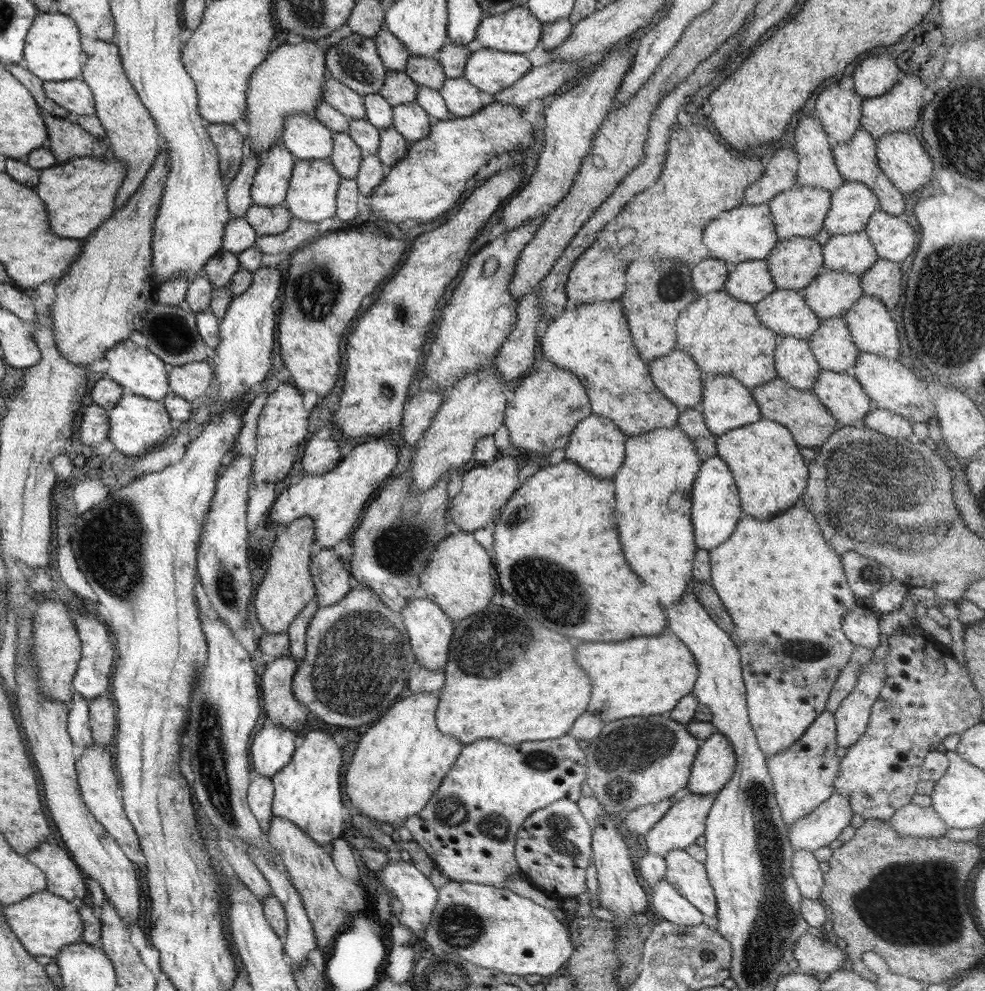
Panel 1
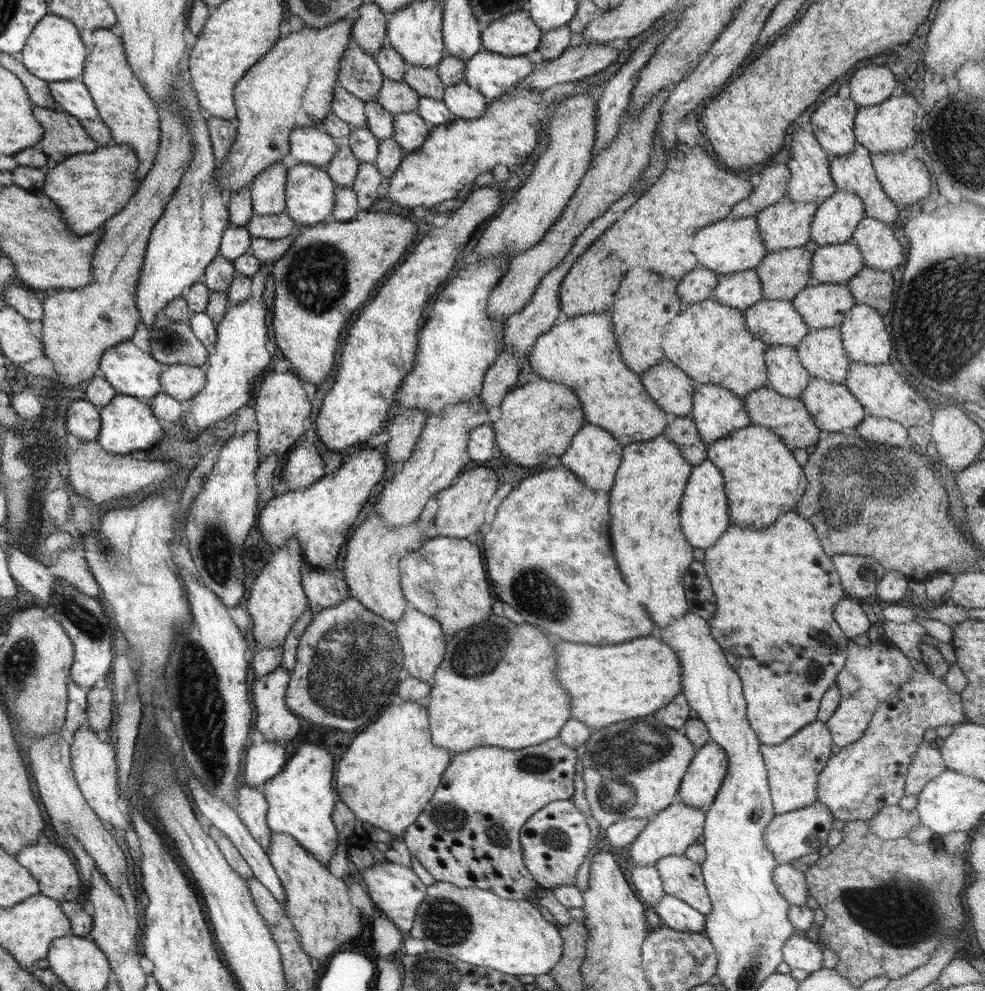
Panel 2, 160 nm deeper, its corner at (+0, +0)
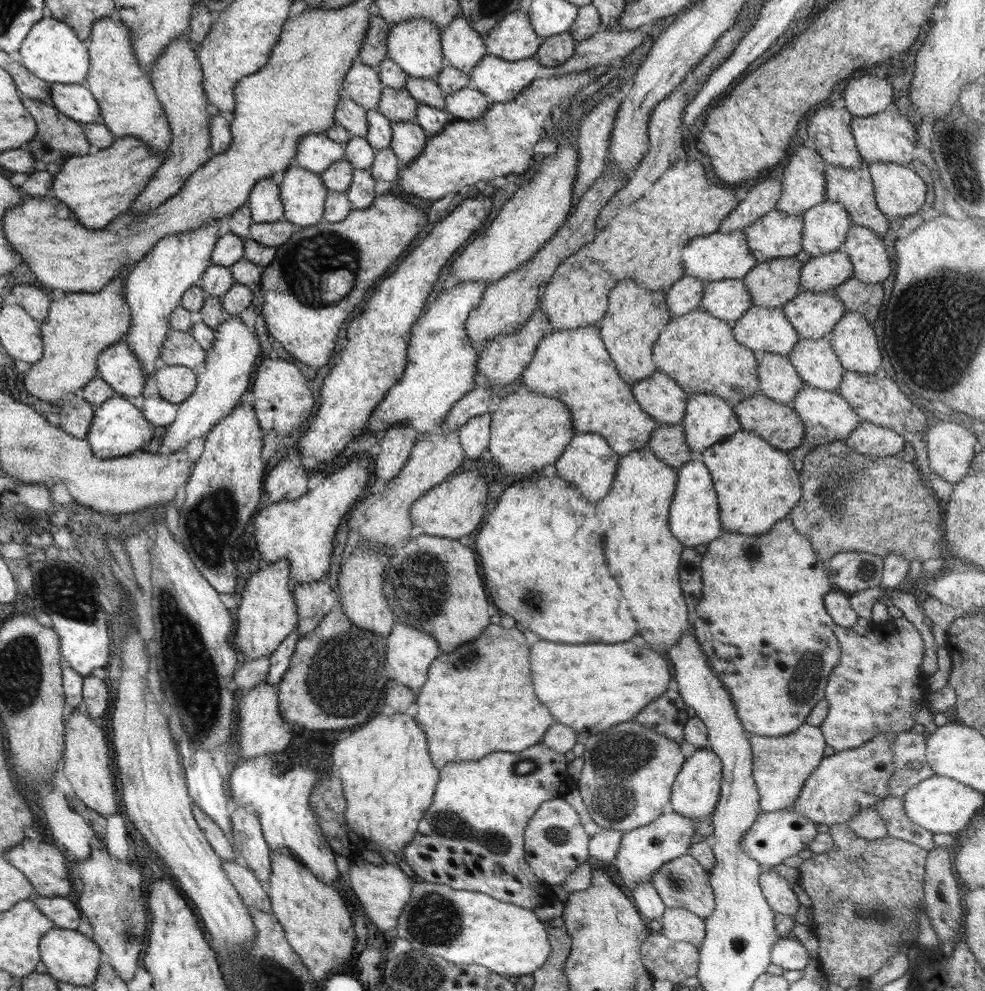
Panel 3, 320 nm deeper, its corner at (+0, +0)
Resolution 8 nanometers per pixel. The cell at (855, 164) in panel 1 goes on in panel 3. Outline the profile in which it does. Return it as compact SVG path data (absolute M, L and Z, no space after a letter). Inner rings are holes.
M863 160L862 166L858 170L848 170L841 166L827 164L825 168L825 200L839 202L846 208L853 225L860 225L869 228L871 232L878 236L883 236L888 230L890 220L886 215L878 210L876 206L874 187L871 174L868 168L869 163Z

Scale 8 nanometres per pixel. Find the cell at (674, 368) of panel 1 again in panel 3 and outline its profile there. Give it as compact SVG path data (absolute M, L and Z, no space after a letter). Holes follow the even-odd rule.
M655 370L652 376L633 384L631 391L640 409L659 426L681 425L689 395L667 374Z

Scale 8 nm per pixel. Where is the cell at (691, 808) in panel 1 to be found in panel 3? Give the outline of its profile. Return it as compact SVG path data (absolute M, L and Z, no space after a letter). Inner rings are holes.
M665 810L654 822L648 826L629 830L622 835L617 848L614 867L622 876L622 882L630 891L639 886L639 882L648 882L652 875L665 863L688 854L694 838L694 818L686 818L671 810Z

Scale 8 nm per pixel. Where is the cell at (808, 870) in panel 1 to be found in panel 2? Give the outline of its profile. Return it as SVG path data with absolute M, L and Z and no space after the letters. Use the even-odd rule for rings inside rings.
M791 862L776 865L773 870L773 881L778 893L791 906L807 906L810 892L806 889L805 874L801 870L796 870Z

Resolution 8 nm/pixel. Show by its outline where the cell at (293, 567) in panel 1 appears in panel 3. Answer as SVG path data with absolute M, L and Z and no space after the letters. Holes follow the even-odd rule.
M280 561L263 564L244 586L238 607L237 629L234 631L235 649L245 656L246 662L234 673L235 688L247 692L265 682L270 664L270 655L280 643L297 628L296 603L290 588L290 565Z

